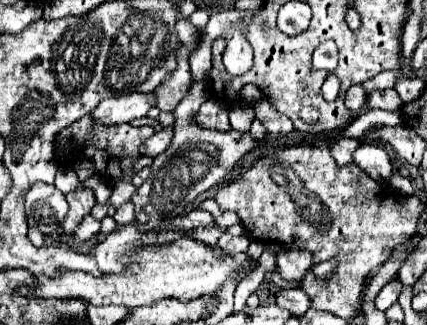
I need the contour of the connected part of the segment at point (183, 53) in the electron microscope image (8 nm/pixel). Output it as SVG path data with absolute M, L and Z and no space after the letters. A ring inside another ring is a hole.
M181 46L181 50L177 50L177 60L179 60L177 70L171 72L165 78L165 82L155 90L155 94L157 94L157 106L163 112L173 112L175 106L179 104L179 100L189 90L189 84L191 84L189 54L191 54L191 50L193 50L191 46Z

